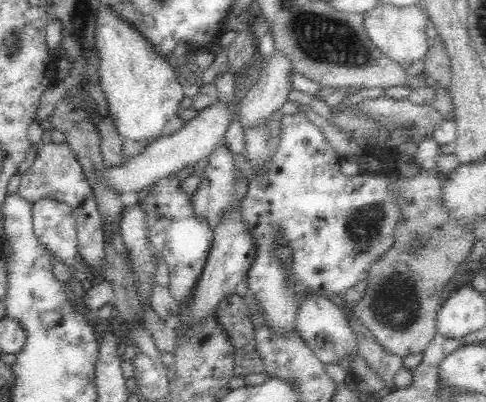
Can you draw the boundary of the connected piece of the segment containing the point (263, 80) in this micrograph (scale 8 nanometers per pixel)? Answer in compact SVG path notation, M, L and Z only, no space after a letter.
M277 50L264 60L257 82L238 102L238 117L243 128L268 122L270 116L282 108L289 90L293 88L292 73L290 59Z

